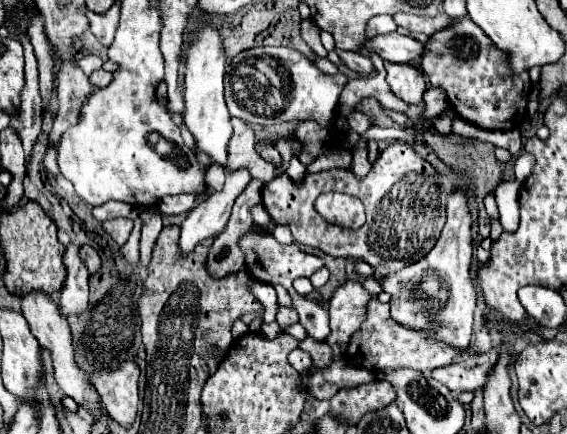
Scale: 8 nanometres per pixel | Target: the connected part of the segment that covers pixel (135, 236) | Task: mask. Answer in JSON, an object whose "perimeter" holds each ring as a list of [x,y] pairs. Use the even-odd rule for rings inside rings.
{"perimeter":[[[138,217],[134,221],[134,231],[130,235],[130,239],[126,241],[126,245],[122,245],[122,255],[126,257],[126,261],[130,261],[130,265],[138,263],[138,241],[140,241],[140,227],[142,227],[142,219]]]}

